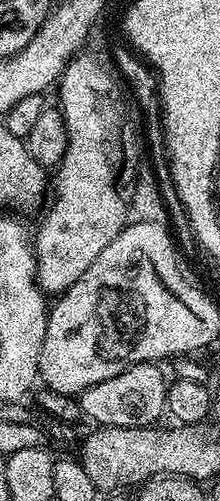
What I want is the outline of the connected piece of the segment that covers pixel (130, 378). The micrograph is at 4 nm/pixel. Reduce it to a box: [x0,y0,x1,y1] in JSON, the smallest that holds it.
[79,361,169,429]

